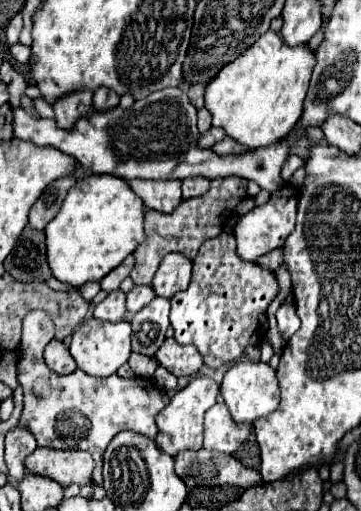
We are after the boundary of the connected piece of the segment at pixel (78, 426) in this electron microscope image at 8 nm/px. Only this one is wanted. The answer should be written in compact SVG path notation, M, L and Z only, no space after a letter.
M31 311L23 319L23 339L19 347L21 357L17 361L17 379L25 391L25 405L17 425L25 427L35 437L39 447L81 449L91 453L95 461L93 481L101 485L103 453L109 441L123 429L131 429L149 439L155 439L157 437L155 417L169 403L169 397L147 377L135 377L135 379L123 379L119 375L91 377L81 369L75 369L69 375L53 373L43 361L43 349L54 335L55 327L51 317L47 317L47 313Z

